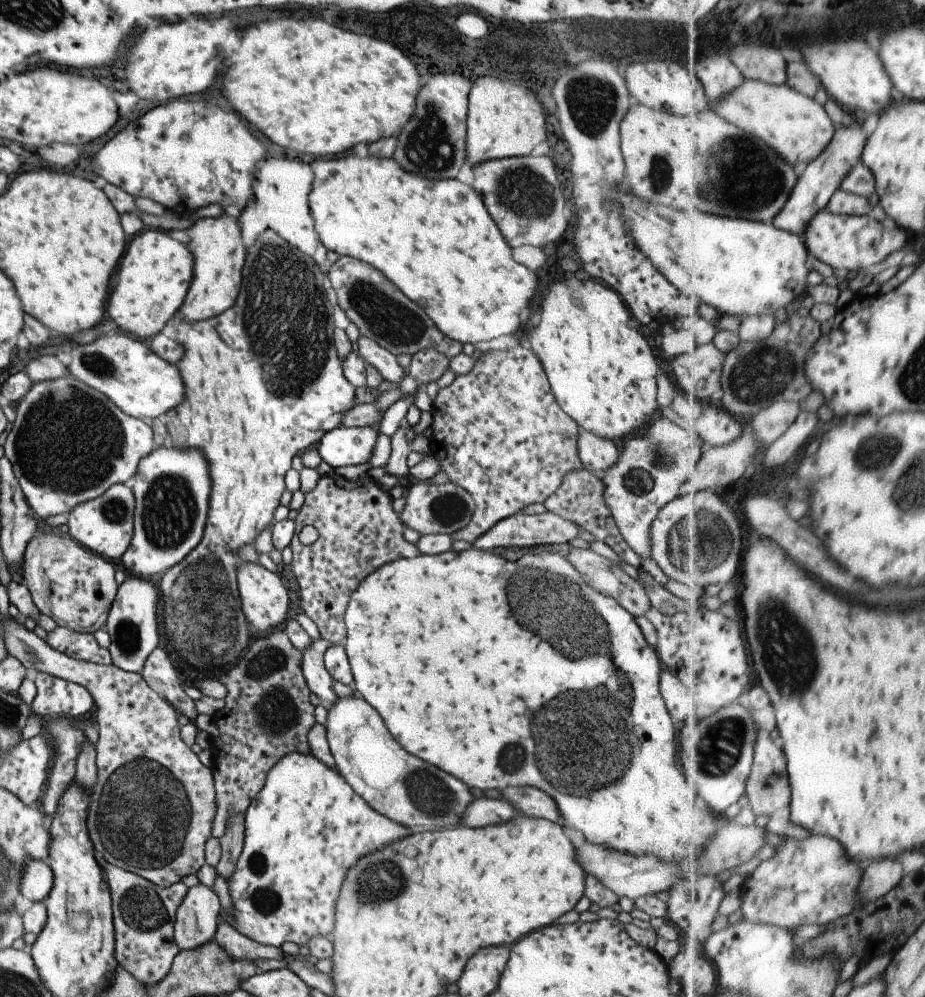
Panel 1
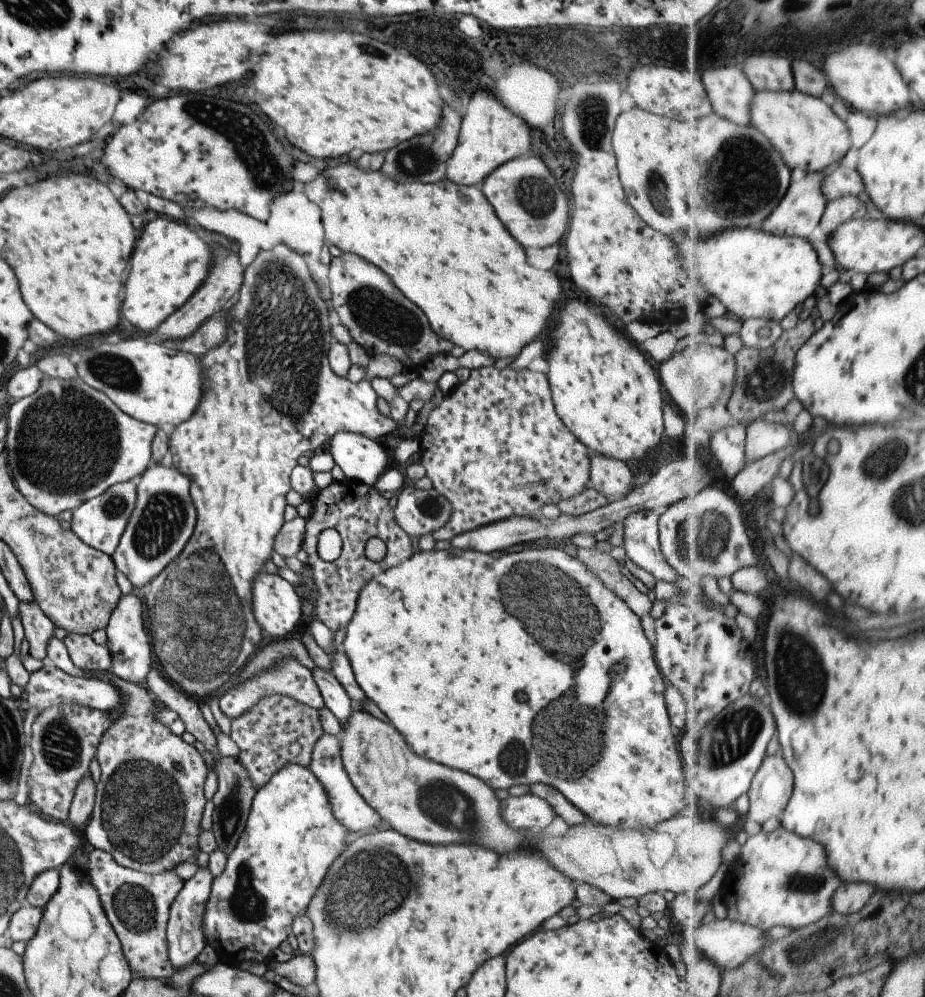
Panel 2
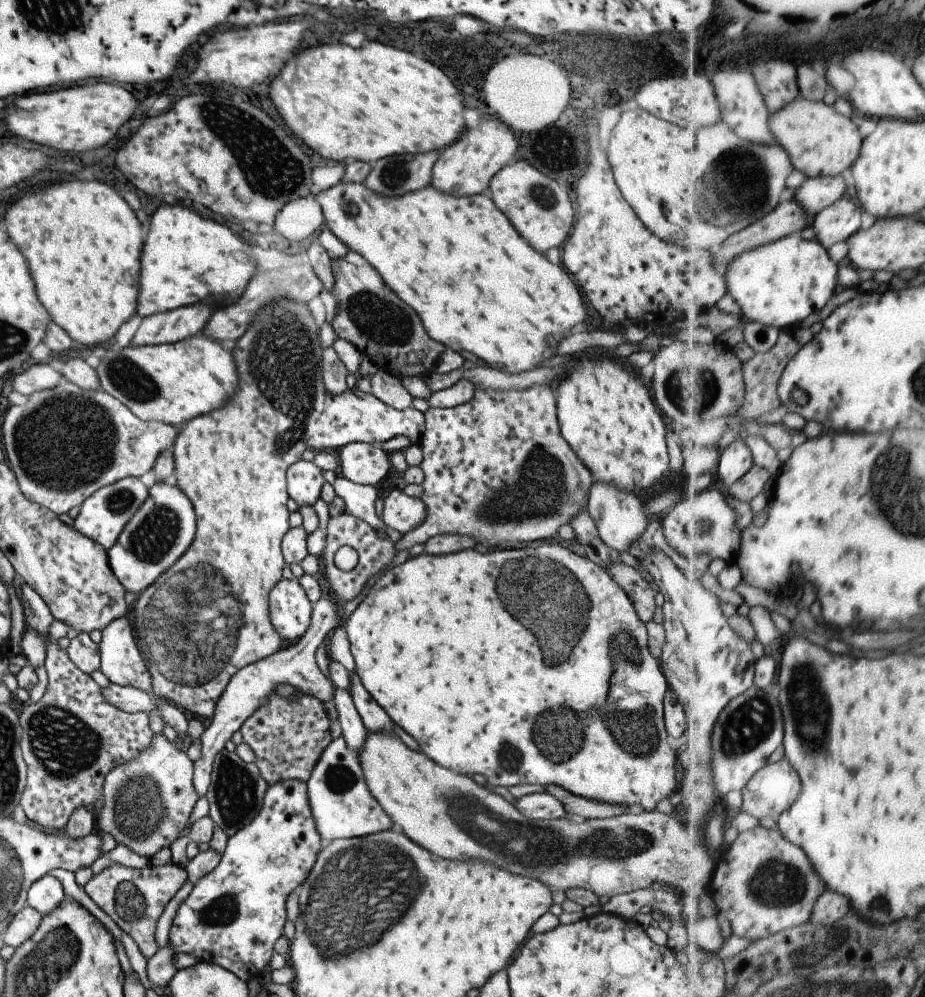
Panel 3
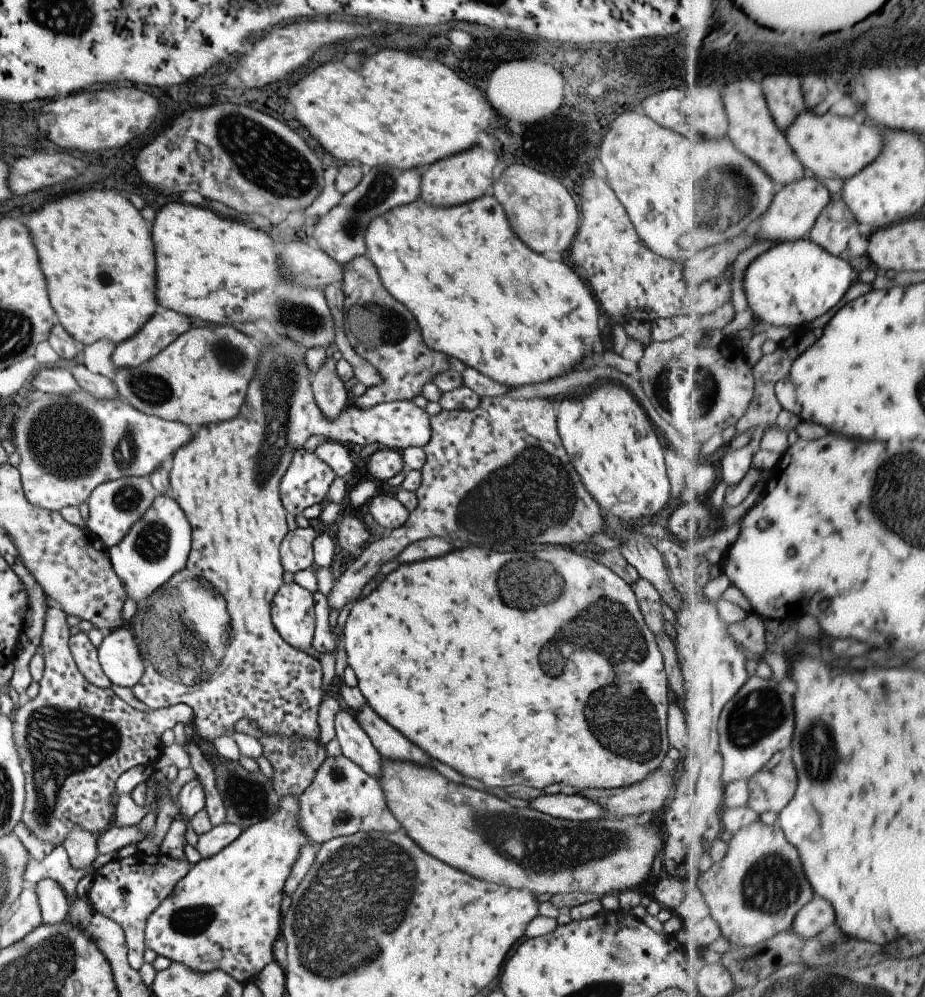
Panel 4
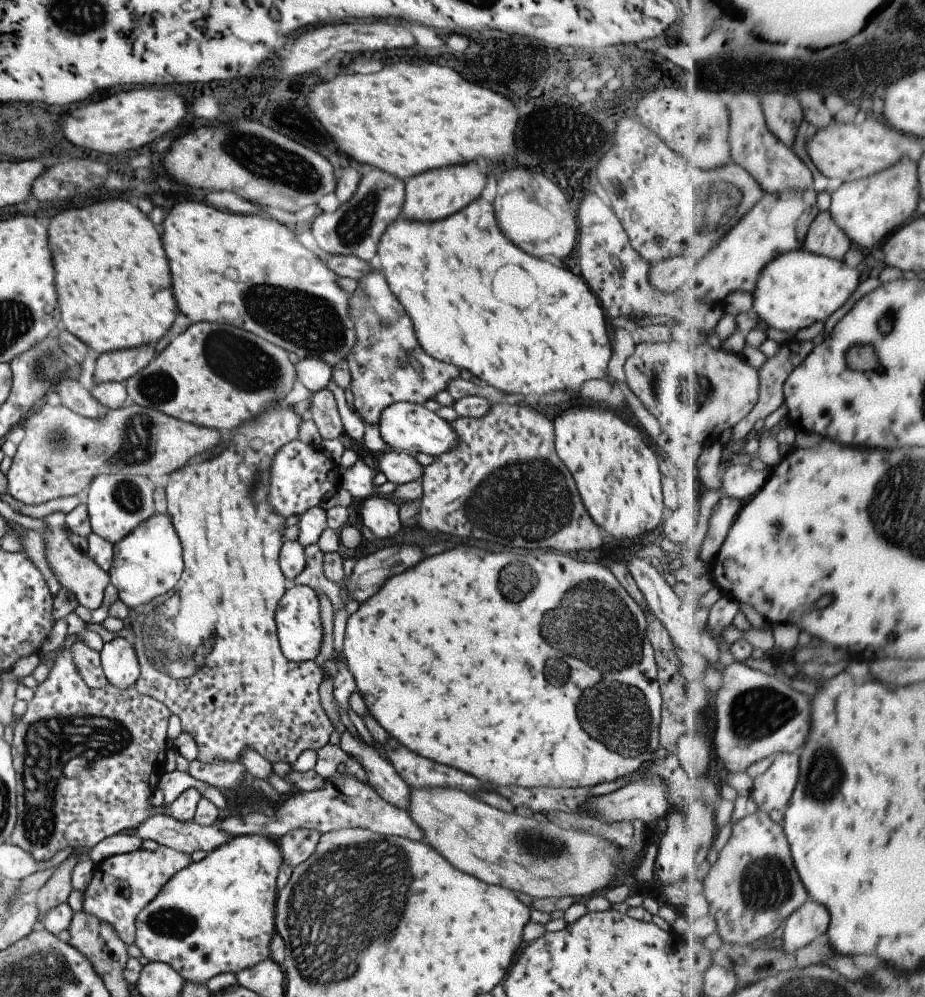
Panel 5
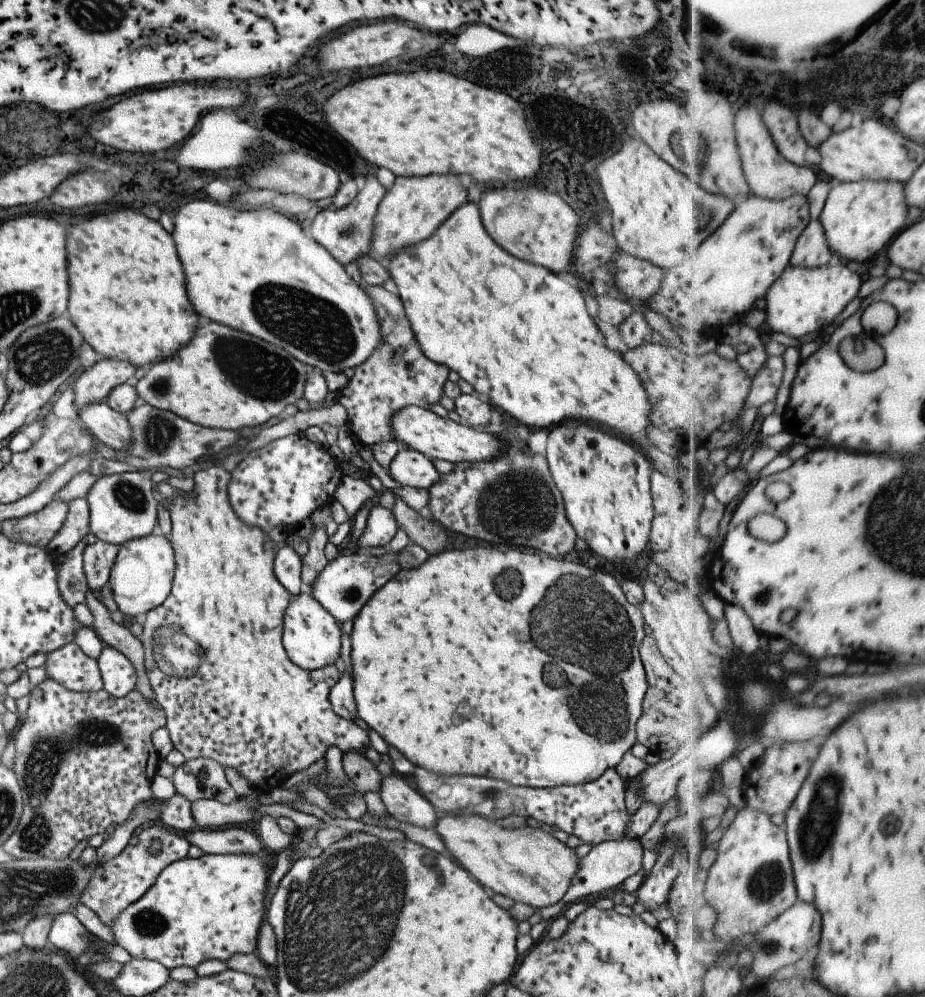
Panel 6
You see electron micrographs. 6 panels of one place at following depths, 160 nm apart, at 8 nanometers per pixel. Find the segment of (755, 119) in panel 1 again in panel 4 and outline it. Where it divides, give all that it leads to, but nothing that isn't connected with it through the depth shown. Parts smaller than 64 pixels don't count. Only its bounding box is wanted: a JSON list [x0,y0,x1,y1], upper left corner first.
[784,108,885,181]

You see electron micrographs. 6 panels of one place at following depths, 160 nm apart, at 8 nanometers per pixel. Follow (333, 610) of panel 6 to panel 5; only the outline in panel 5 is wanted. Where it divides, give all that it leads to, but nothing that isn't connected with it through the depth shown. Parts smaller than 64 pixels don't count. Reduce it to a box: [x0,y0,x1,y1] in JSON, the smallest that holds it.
[341,545,424,602]

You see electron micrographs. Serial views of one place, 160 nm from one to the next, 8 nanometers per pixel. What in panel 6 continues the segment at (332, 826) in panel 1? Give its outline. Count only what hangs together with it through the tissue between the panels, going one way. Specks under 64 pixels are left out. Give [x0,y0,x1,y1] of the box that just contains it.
[109,854,269,971]

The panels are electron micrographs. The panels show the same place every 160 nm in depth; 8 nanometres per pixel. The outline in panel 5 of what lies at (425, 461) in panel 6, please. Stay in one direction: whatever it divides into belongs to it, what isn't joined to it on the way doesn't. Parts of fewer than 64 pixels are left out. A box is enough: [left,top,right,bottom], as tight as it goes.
[376,449,422,484]

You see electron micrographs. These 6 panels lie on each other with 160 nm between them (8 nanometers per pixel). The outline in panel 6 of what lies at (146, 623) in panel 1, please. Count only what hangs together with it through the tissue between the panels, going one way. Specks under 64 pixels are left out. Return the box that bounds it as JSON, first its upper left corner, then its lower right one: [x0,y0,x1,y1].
[96,645,136,697]

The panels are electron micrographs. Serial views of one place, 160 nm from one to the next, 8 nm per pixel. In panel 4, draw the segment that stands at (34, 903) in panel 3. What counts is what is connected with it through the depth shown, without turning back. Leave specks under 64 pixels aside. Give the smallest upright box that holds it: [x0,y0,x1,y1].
[34,879,70,925]

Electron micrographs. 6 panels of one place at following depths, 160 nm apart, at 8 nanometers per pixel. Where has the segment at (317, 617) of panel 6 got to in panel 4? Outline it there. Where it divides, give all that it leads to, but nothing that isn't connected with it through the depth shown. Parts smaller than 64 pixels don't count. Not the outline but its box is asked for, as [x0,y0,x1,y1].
[270,581,315,652]

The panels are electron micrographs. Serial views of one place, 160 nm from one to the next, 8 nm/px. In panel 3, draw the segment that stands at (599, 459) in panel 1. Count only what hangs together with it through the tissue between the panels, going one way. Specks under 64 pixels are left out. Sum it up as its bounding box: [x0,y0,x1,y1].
[586,480,648,551]

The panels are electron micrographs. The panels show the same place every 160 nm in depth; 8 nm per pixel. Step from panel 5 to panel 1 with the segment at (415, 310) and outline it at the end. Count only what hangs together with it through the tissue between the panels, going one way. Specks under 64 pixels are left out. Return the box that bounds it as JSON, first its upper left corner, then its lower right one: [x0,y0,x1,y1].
[309,156,537,344]

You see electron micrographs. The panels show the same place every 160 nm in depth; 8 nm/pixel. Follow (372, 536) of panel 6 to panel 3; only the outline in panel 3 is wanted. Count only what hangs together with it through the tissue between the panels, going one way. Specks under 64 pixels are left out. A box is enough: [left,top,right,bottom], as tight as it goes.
[382,489,426,534]

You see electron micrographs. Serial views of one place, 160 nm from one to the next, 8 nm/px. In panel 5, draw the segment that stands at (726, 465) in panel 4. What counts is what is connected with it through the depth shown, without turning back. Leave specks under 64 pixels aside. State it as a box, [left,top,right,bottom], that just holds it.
[717,464,773,502]

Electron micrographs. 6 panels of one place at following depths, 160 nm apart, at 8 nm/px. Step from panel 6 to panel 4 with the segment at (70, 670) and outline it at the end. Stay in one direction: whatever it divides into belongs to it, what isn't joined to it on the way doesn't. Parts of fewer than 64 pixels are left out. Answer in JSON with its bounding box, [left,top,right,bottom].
[68,633,110,689]

